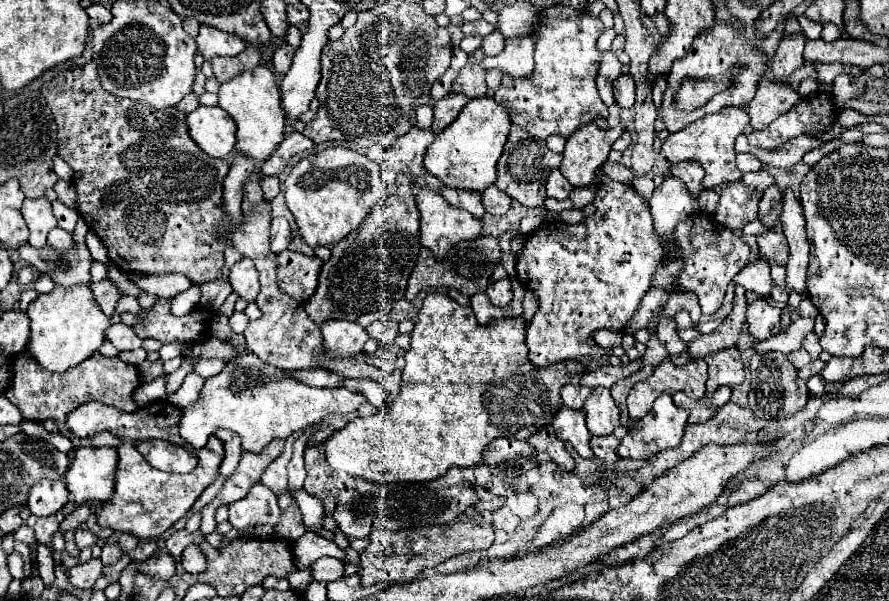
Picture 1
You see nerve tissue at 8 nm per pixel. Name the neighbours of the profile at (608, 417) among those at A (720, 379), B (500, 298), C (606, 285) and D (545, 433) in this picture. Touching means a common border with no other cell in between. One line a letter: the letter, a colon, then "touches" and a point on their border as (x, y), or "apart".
A: apart
B: apart
C: apart
D: apart

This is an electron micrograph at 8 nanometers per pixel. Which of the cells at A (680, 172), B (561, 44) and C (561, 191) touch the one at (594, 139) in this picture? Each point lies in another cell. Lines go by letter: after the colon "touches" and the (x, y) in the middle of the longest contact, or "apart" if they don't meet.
A: apart
B: touches (579, 127)
C: touches (565, 178)

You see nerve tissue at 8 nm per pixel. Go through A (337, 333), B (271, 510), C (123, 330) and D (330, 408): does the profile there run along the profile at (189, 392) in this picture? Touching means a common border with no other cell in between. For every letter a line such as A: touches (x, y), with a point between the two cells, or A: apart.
A: apart
B: apart
C: apart
D: touches (196, 398)

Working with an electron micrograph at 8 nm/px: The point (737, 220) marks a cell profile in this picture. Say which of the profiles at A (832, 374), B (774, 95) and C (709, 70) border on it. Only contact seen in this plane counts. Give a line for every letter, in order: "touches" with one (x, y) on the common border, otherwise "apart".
A: apart
B: apart
C: apart

